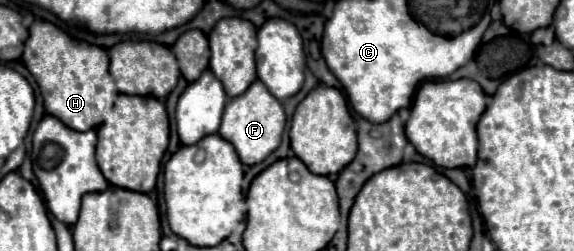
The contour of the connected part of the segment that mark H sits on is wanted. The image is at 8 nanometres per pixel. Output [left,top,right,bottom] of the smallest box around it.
[21,20,121,132]

